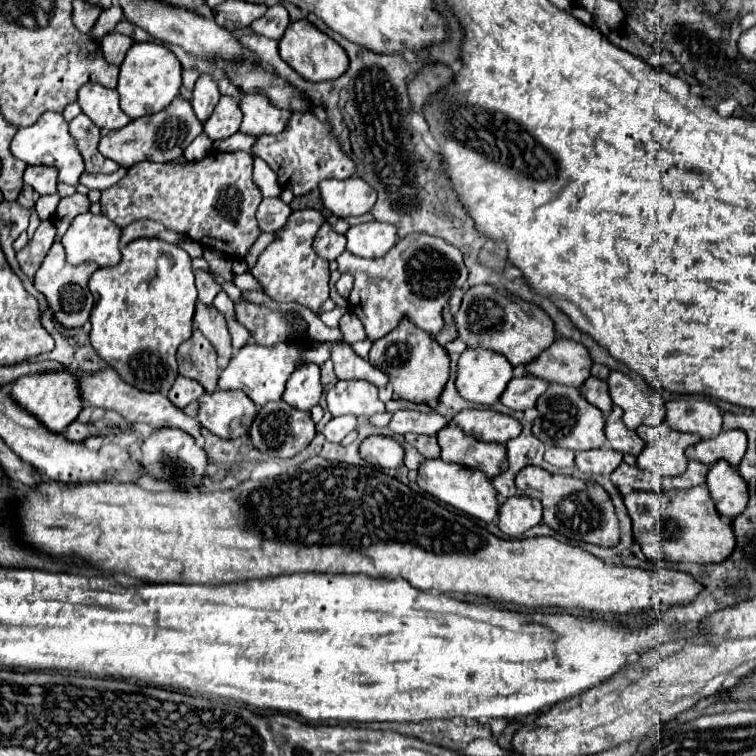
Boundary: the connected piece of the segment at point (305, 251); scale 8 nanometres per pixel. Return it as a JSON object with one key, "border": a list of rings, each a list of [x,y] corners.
{"border":[[[315,209],[293,211],[287,219],[285,227],[277,231],[277,239],[265,247],[259,255],[257,265],[253,267],[255,279],[263,285],[263,291],[275,301],[295,301],[311,311],[319,311],[319,307],[329,299],[329,263],[321,259],[311,243],[319,231],[319,227],[327,219]]]}

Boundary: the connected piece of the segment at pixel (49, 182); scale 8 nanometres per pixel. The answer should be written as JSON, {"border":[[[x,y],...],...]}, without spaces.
{"border":[[[29,165],[25,169],[23,181],[31,185],[39,195],[55,193],[57,185],[57,169],[55,167],[45,167],[45,165]]]}

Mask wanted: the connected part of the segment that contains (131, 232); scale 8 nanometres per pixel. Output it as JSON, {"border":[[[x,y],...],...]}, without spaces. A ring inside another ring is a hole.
{"border":[[[141,219],[141,221],[135,221],[131,223],[129,227],[123,229],[123,237],[121,237],[121,243],[127,245],[135,239],[163,239],[167,243],[179,243],[181,241],[181,233],[175,233],[167,227],[163,227],[161,223],[155,223],[155,221],[149,221],[149,219]]]}

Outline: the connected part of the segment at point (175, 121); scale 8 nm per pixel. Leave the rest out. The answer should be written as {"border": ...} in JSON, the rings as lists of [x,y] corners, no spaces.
{"border":[[[175,97],[163,111],[149,115],[149,117],[139,117],[133,119],[125,129],[111,131],[101,137],[99,141],[99,151],[117,161],[121,167],[133,167],[139,161],[155,161],[155,163],[169,163],[183,155],[185,147],[203,131],[201,121],[195,117],[191,103],[185,101],[183,97]]]}

